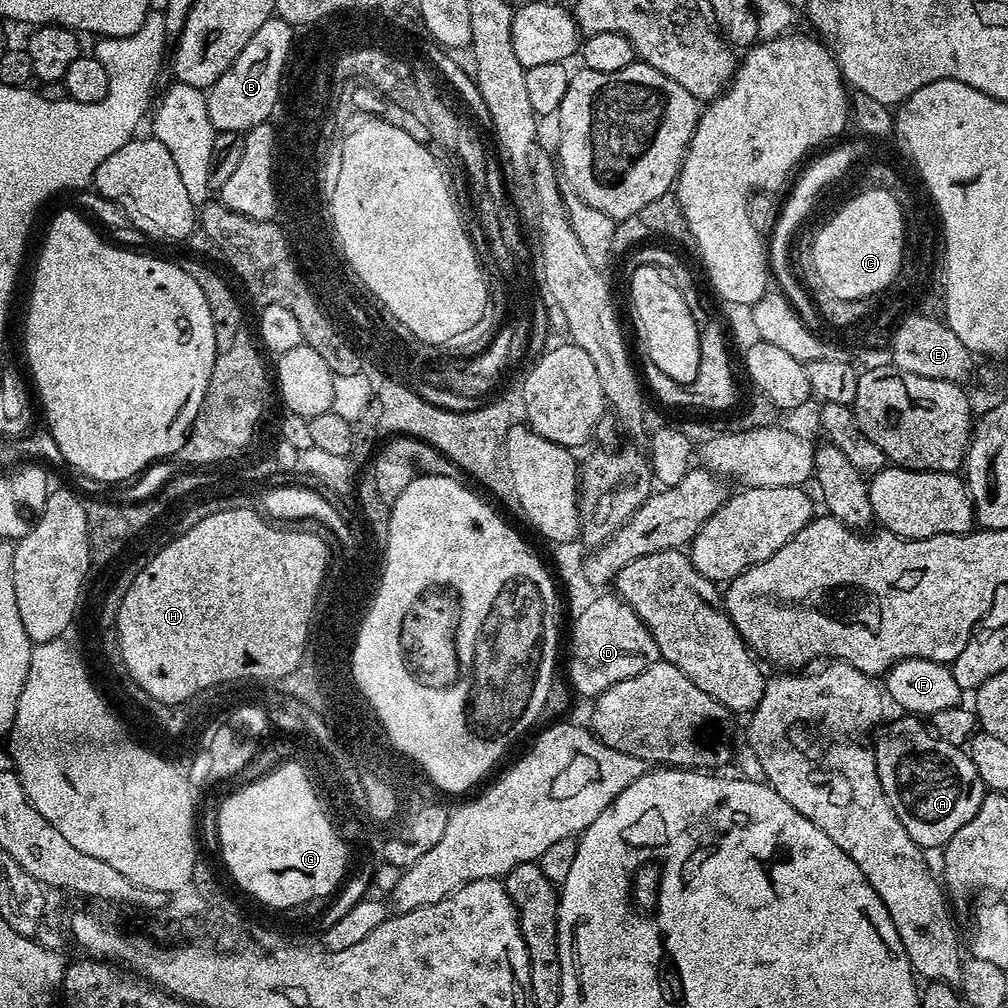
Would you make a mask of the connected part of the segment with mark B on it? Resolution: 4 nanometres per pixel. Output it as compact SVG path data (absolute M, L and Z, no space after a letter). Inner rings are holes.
M269 18L258 26L258 34L246 42L242 54L207 89L210 122L217 132L249 132L254 126L265 123L273 115L277 103L276 79L280 75L281 60L293 51L293 25L279 18Z

